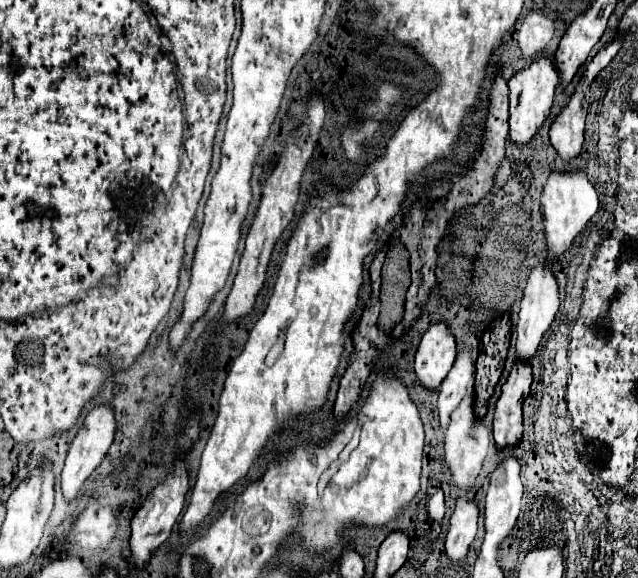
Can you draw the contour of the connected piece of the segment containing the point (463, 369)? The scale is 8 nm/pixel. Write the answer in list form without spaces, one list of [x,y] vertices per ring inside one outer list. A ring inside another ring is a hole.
[[[460,351],[456,363],[438,391],[438,413],[440,413],[440,429],[444,431],[450,423],[450,415],[460,405],[460,401],[468,393],[468,383],[474,379],[474,363],[470,351]]]

